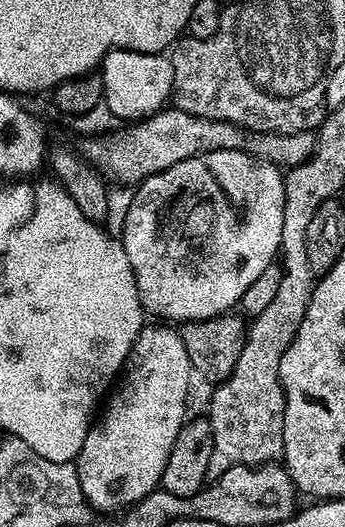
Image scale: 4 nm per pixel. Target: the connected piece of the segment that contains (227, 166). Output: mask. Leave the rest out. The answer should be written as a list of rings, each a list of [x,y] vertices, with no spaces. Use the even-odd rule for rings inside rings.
[[[223,150],[222,152],[206,152],[199,154],[193,158],[182,160],[178,164],[174,164],[170,168],[166,168],[162,172],[158,172],[154,176],[145,178],[143,182],[135,187],[136,195],[132,198],[132,203],[128,206],[128,211],[124,214],[124,234],[122,233],[122,241],[126,248],[126,256],[130,260],[130,268],[134,272],[134,278],[138,284],[138,292],[140,299],[144,305],[145,311],[149,315],[157,314],[157,319],[167,320],[172,324],[183,324],[185,322],[201,322],[207,318],[217,318],[220,314],[227,314],[242,300],[242,292],[246,292],[246,288],[250,288],[250,284],[254,284],[254,280],[258,280],[258,276],[262,276],[262,272],[266,272],[268,266],[273,265],[277,261],[280,253],[280,241],[282,240],[282,208],[284,207],[284,174],[281,167],[270,164],[264,158],[256,158],[253,154],[246,153],[245,150]]]

